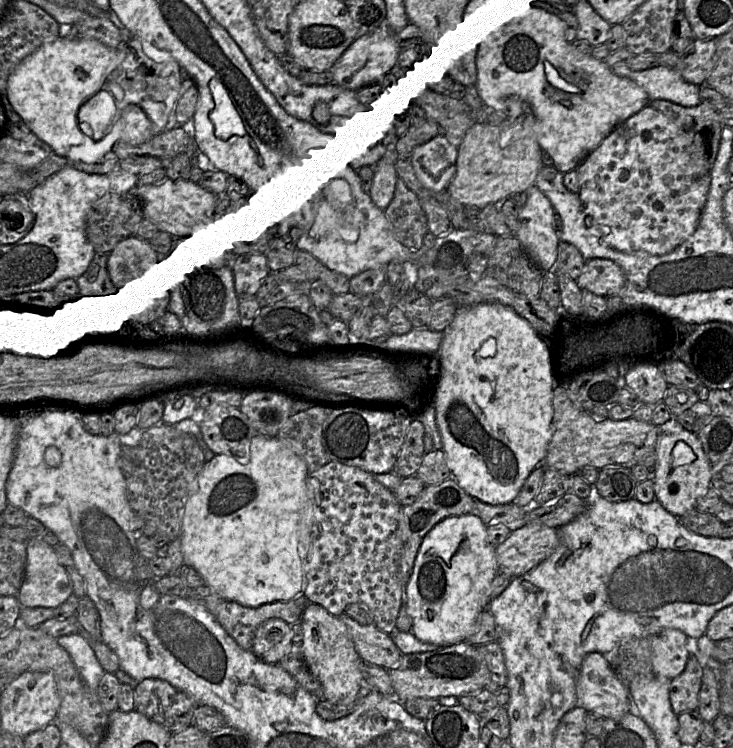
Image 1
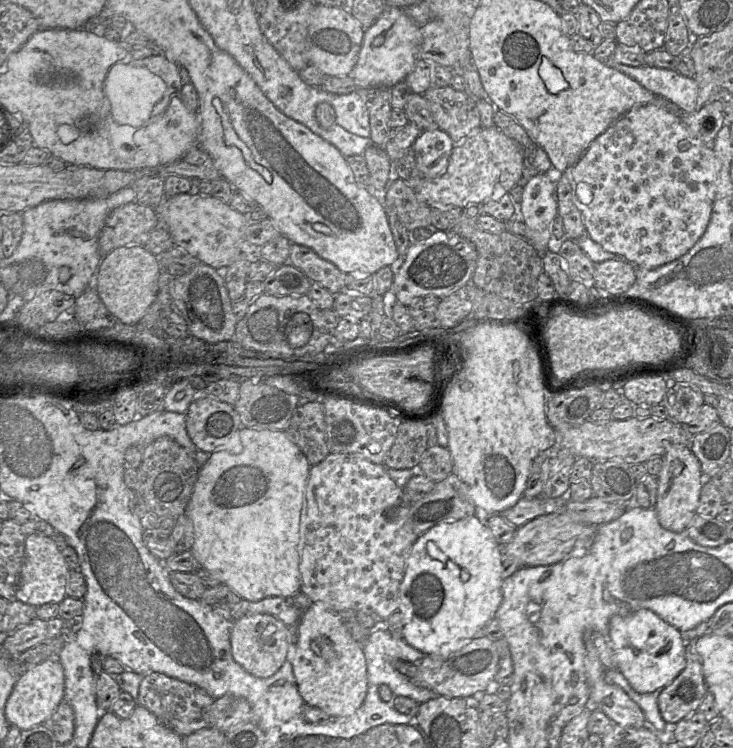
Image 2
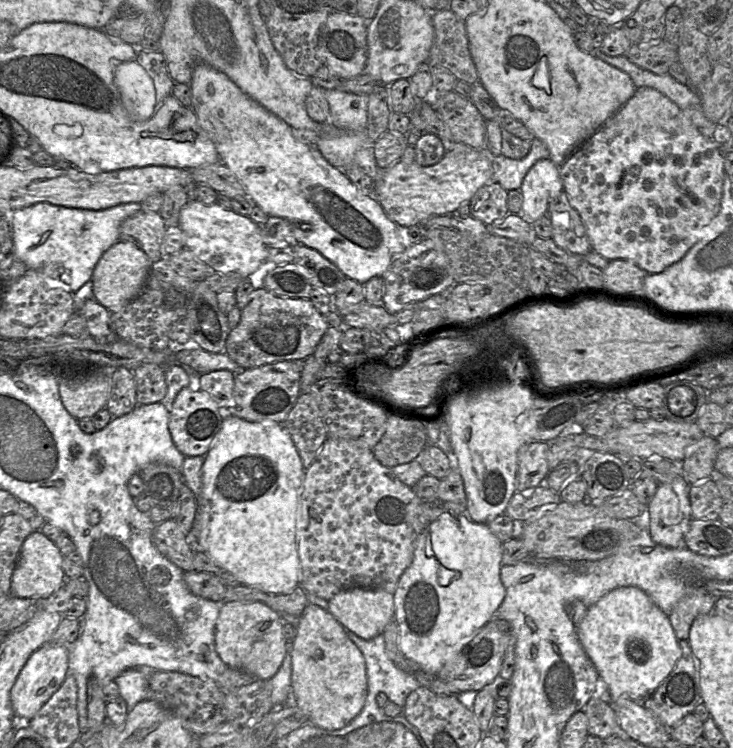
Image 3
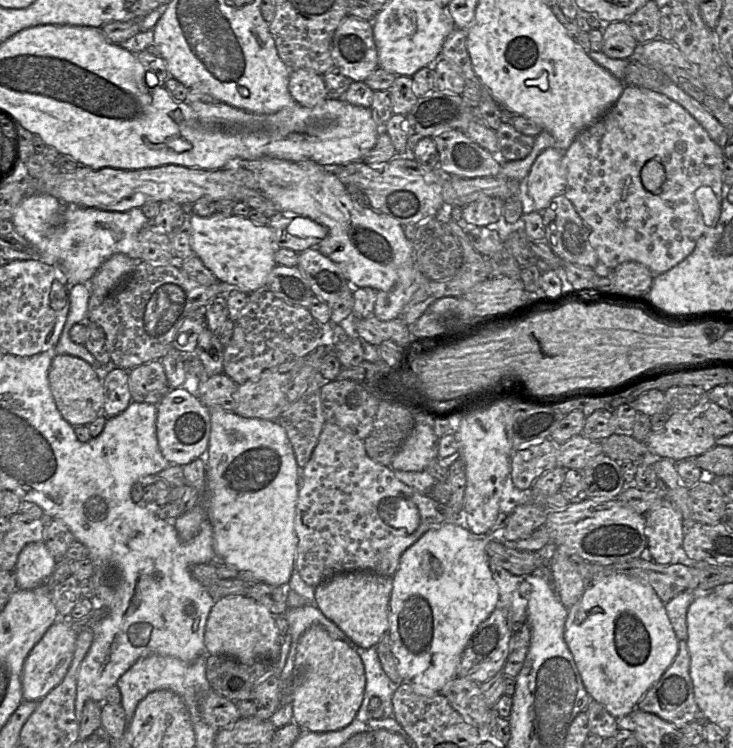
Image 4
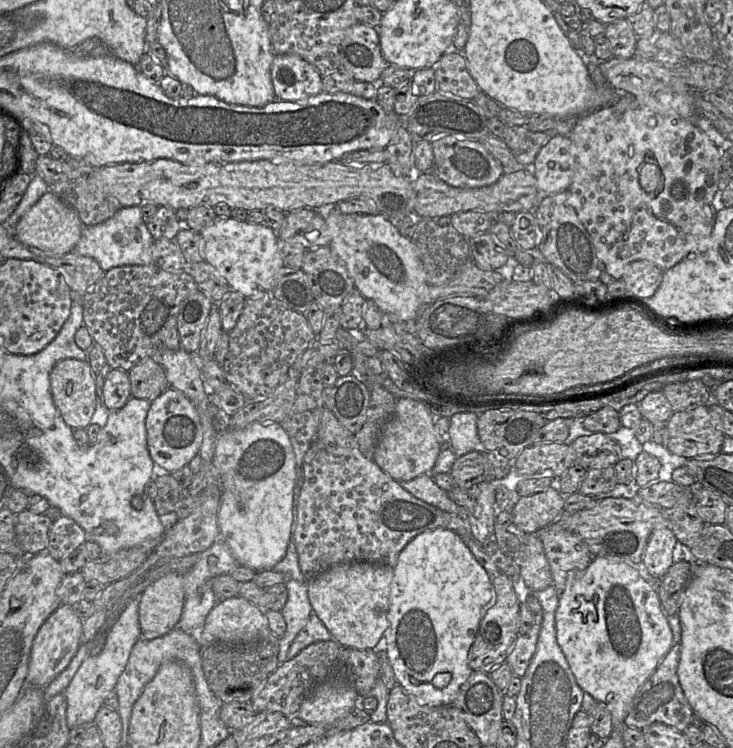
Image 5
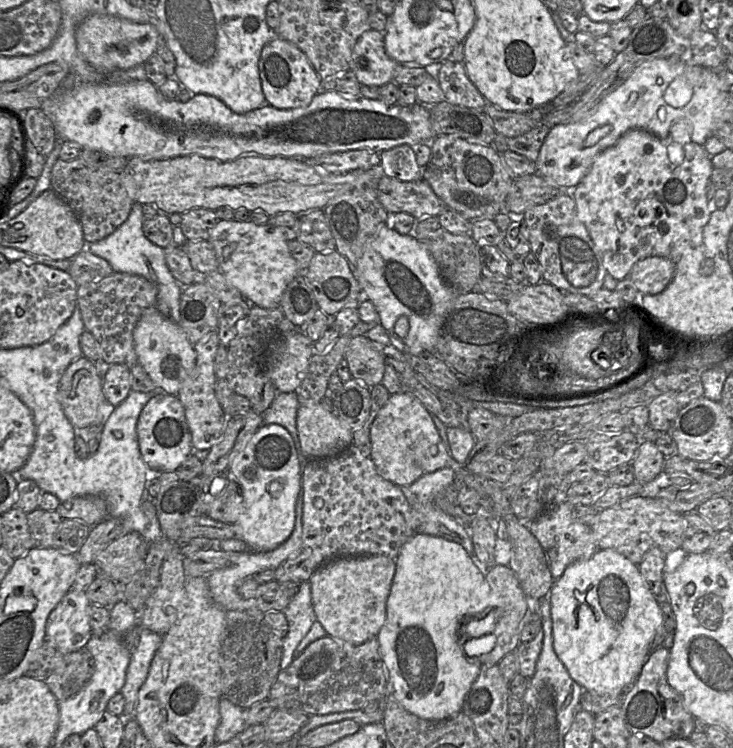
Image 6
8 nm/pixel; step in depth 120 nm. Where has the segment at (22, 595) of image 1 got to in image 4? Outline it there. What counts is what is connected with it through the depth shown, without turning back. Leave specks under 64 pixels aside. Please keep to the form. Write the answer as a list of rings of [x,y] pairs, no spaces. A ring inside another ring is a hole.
[[[44,541],[27,544],[21,550],[14,568],[17,588],[32,590],[45,584],[57,562],[58,559],[50,553]]]

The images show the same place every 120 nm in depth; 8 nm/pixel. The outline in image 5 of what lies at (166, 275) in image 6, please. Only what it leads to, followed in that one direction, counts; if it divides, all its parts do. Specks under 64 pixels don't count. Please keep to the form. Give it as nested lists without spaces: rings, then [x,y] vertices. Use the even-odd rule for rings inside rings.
[[[140,206],[121,207],[105,222],[83,227],[81,239],[74,252],[95,259],[107,272],[121,266],[153,264],[153,243],[154,239],[148,231]]]

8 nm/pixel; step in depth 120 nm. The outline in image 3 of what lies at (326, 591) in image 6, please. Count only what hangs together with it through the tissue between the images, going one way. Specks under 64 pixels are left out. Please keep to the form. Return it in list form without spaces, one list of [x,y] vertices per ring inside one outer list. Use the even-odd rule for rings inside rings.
[[[352,587],[328,600],[327,610],[346,630],[371,640],[394,618],[394,600],[380,588]]]

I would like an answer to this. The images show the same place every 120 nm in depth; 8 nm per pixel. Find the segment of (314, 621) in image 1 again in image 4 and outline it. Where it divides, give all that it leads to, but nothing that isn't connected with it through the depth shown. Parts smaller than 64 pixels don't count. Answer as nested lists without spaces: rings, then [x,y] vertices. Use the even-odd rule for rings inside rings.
[[[321,625],[311,626],[297,646],[291,686],[293,722],[308,732],[337,731],[348,726],[363,702],[365,683],[364,665],[354,647],[332,638]]]

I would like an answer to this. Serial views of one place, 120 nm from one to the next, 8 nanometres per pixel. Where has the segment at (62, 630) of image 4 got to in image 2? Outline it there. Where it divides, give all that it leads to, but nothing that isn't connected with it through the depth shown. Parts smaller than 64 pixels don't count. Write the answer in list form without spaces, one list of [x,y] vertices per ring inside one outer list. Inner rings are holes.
[[[56,657],[44,660],[43,662],[27,670],[16,681],[5,705],[5,717],[8,723],[10,726],[18,727],[21,731],[28,730],[39,725],[47,725],[47,722],[64,699],[64,691],[65,675],[60,661]]]

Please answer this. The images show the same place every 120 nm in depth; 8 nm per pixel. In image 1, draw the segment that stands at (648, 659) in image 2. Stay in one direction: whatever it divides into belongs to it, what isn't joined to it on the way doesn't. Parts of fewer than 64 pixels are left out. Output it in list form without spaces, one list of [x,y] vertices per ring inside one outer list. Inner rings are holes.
[[[667,628],[652,639],[652,663],[655,676],[673,679],[685,669],[690,656],[687,635],[681,630]]]

